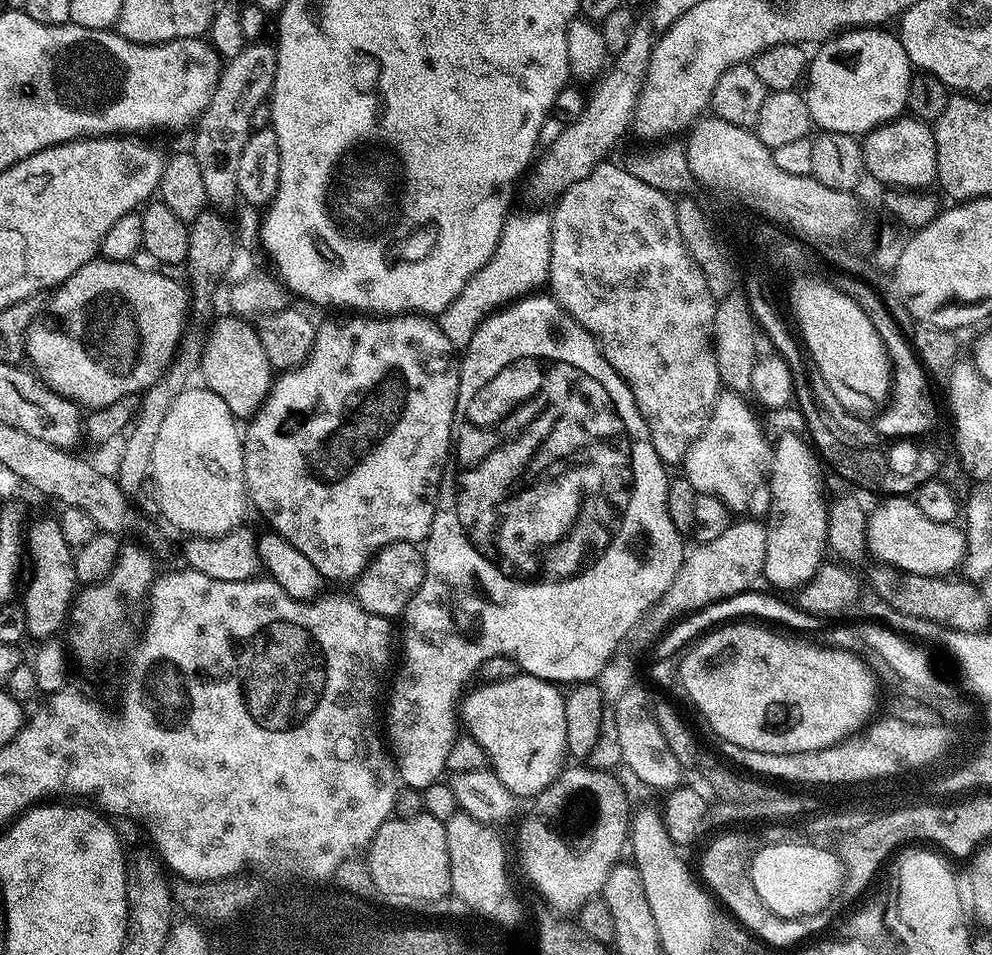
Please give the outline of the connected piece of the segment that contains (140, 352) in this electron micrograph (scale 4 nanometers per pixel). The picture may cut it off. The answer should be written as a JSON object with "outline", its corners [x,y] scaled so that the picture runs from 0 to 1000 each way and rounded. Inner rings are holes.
{"outline":[[[98,270],[87,274],[77,284],[66,297],[60,298],[47,311],[48,328],[44,331],[44,336],[36,335],[29,338],[26,343],[26,373],[32,376],[31,384],[35,386],[41,398],[52,406],[59,415],[66,415],[69,419],[75,420],[89,429],[100,429],[111,425],[111,421],[119,421],[119,417],[127,417],[143,413],[166,390],[177,370],[177,362],[181,359],[183,351],[188,346],[188,328],[192,323],[192,306],[184,296],[181,297],[173,289],[164,289],[156,280],[140,281],[137,274],[127,272],[107,272]]]}

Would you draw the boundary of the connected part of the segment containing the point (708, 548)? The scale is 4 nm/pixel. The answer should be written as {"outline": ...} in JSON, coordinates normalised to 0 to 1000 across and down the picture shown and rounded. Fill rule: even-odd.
{"outline":[[[762,542],[743,543],[727,559],[711,570],[702,570],[693,575],[688,593],[671,622],[651,646],[651,653],[657,658],[672,659],[678,651],[695,642],[718,631],[734,627],[746,620],[755,619],[763,606],[767,606],[772,584],[771,550]]]}

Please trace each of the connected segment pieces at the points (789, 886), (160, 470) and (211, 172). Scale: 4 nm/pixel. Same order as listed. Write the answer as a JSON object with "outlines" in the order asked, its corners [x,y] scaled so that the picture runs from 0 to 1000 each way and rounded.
{"outlines":[[[[771,883],[770,889],[757,897],[757,913],[765,939],[781,957],[794,963],[803,959],[819,959],[830,955],[851,928],[851,905],[838,887],[826,891],[824,887]]],[[[191,404],[185,407],[183,413],[179,413],[179,417],[175,417],[175,421],[171,425],[171,434],[167,434],[167,439],[163,442],[162,448],[159,450],[159,459],[155,462],[155,480],[153,481],[152,502],[157,502],[156,518],[159,520],[159,536],[162,536],[171,548],[183,556],[190,557],[191,562],[200,561],[223,561],[229,557],[234,557],[237,553],[243,552],[247,548],[246,545],[246,528],[248,532],[248,512],[246,510],[246,463],[244,460],[244,448],[239,437],[234,435],[232,425],[228,425],[228,421],[224,421],[224,417],[220,417],[220,413],[216,413],[210,406],[205,404]]],[[[247,45],[244,57],[223,70],[216,98],[196,131],[198,143],[192,158],[204,177],[210,213],[218,220],[240,214],[240,170],[244,170],[244,157],[256,137],[256,115],[271,104],[278,81],[278,50],[266,45]]]]}

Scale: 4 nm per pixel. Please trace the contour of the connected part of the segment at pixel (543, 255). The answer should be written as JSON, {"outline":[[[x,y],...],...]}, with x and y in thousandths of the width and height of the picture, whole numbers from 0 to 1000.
{"outline":[[[536,222],[526,226],[515,225],[509,231],[503,253],[490,275],[485,277],[442,333],[444,345],[450,350],[457,365],[468,366],[477,354],[481,341],[496,327],[537,307],[551,294],[553,283],[555,225]]]}

